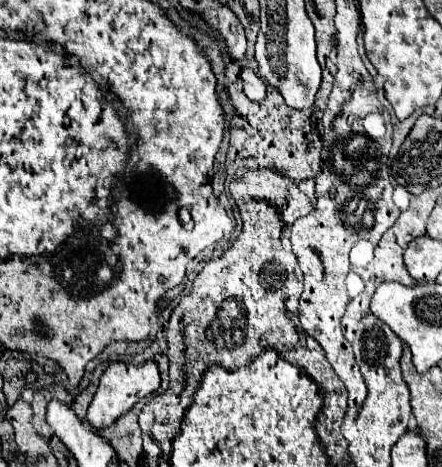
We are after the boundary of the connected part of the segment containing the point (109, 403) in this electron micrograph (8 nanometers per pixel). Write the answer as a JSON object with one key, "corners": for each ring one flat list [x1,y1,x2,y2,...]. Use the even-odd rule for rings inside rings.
{"corners":[[114,361,108,365,108,369,100,377,100,385,98,385,98,391,96,391,90,407,88,407,86,421,94,429,102,429,106,425,112,425,134,403,138,403,146,395,152,395,158,387,160,387,160,371,158,371,156,361,146,361,142,365,132,365,132,367,128,367,122,361]]}

